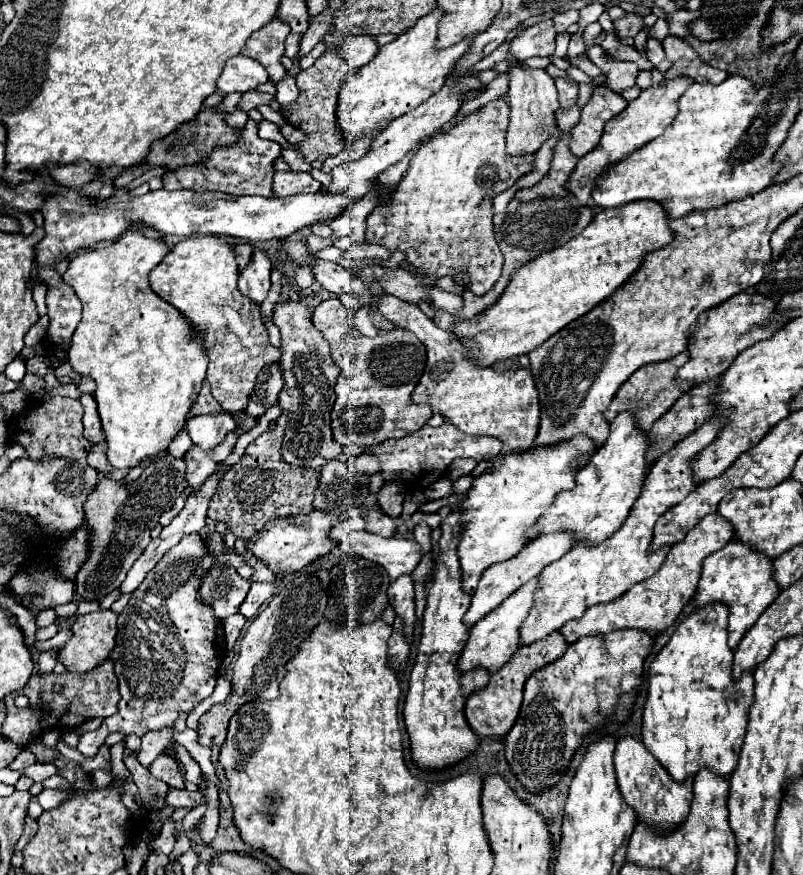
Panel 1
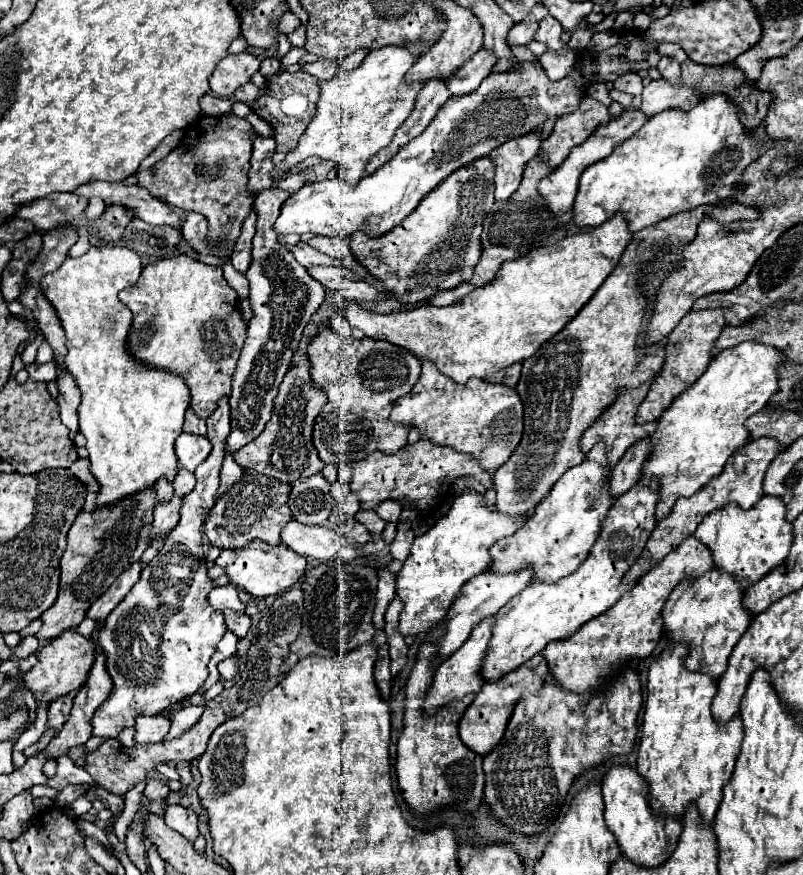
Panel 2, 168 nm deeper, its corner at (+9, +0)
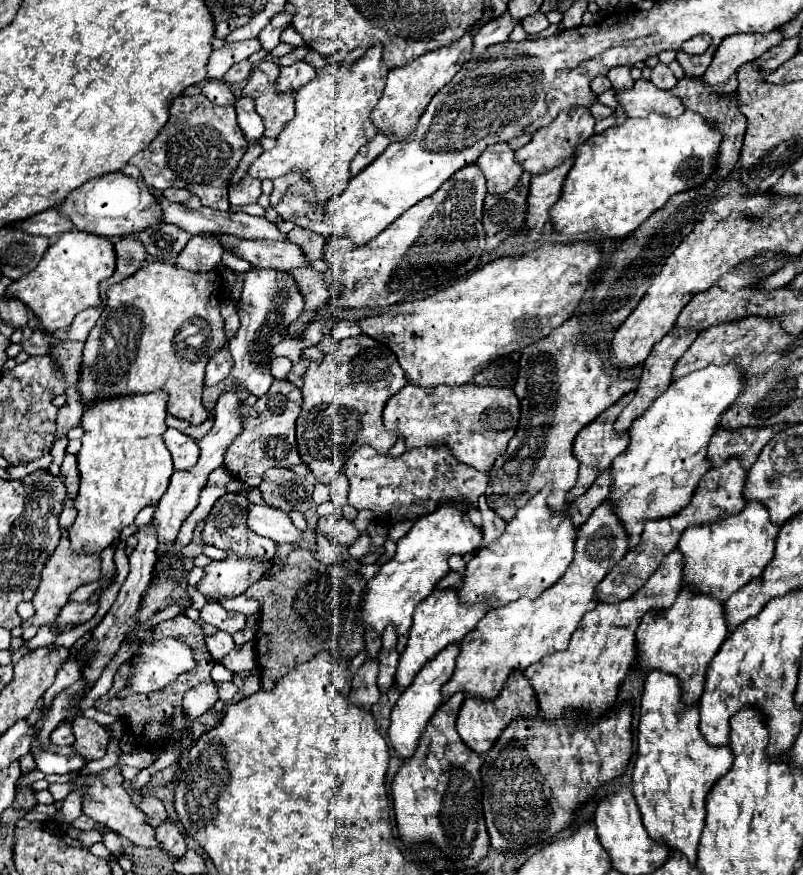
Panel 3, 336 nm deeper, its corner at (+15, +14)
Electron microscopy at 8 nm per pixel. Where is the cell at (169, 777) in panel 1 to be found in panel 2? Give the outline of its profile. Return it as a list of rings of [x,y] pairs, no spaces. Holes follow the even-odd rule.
[[[148,780],[146,788],[144,788],[144,796],[150,798],[152,802],[148,804],[146,810],[148,810],[150,814],[160,814],[160,816],[164,816],[168,792],[170,792],[170,788],[166,786],[164,780]]]

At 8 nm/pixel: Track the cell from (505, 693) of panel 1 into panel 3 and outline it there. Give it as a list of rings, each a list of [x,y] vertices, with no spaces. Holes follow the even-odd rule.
[[[514,670],[504,688],[500,690],[500,694],[494,700],[484,700],[484,698],[464,698],[462,708],[458,712],[458,720],[456,720],[456,728],[460,738],[478,754],[486,754],[488,748],[492,746],[492,742],[496,742],[496,738],[500,736],[500,730],[512,722],[512,718],[516,716],[536,716],[538,714],[538,700],[536,700],[536,692],[532,690],[530,680],[524,676],[522,670]]]

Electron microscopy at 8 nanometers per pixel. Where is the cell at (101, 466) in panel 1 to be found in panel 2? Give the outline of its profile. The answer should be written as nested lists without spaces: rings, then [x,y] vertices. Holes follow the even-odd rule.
[[[78,458],[72,466],[70,466],[70,472],[86,486],[86,492],[96,492],[98,490],[98,484],[94,482],[94,476],[90,474],[90,460],[88,458]]]

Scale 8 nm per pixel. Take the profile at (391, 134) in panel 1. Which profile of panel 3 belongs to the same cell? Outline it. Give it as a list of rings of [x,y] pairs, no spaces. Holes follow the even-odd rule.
[[[504,12],[500,18],[490,20],[486,24],[482,24],[476,34],[474,34],[474,48],[472,48],[472,56],[480,56],[488,46],[494,46],[498,42],[508,40],[508,34],[512,32],[512,28],[518,22],[512,22],[512,18],[508,18],[508,12]]]

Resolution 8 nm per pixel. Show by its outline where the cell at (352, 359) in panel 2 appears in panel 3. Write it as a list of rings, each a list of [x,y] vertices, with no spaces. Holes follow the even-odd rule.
[[[366,334],[340,340],[322,362],[308,366],[302,386],[302,412],[296,420],[296,438],[302,460],[310,466],[316,480],[330,484],[344,462],[364,444],[370,444],[380,454],[386,454],[394,446],[398,436],[384,428],[382,408],[406,382],[396,354]]]

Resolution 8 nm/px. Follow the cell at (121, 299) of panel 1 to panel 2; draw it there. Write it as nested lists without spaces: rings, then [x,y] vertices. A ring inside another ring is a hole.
[[[102,244],[90,246],[90,250],[84,256],[68,256],[58,270],[46,274],[40,282],[44,298],[54,306],[56,316],[60,318],[62,328],[66,332],[67,354],[64,364],[68,372],[72,372],[76,386],[80,388],[80,432],[86,438],[90,472],[94,474],[100,486],[98,498],[94,502],[96,510],[116,504],[118,500],[136,494],[144,488],[150,488],[160,478],[172,482],[180,470],[174,454],[174,442],[182,434],[184,414],[190,404],[188,386],[180,376],[138,364],[134,358],[128,356],[126,350],[126,336],[132,324],[132,314],[118,300],[118,292],[128,286],[134,286],[140,276],[140,270],[142,264],[138,254],[118,244]]]

